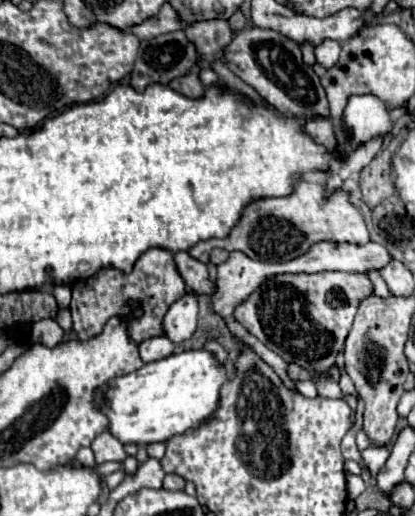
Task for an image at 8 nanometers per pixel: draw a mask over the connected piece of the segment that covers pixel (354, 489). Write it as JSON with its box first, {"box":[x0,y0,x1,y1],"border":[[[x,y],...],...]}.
{"box":[347,475,365,499],"border":[[[347,475],[347,489],[349,489],[349,499],[355,499],[363,493],[365,485],[359,475]]]}

